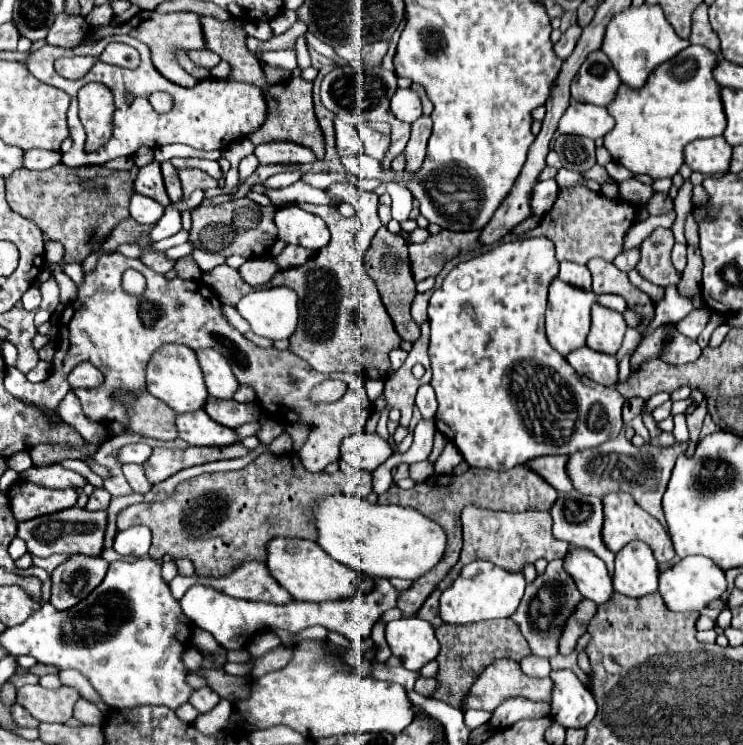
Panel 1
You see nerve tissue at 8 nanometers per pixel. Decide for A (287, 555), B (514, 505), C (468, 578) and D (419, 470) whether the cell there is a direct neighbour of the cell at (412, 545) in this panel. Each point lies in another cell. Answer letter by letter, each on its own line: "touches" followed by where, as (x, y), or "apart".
A: touches (341, 563)
B: touches (429, 519)
C: apart
D: apart

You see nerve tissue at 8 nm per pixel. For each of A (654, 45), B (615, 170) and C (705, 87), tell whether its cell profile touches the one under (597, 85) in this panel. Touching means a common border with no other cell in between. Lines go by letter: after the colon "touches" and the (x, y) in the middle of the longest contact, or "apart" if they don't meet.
A: touches (611, 63)
B: apart
C: touches (614, 96)

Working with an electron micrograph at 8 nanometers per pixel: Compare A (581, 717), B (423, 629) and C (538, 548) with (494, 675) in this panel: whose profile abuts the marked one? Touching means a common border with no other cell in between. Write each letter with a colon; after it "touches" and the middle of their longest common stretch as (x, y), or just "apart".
A: touches (552, 689)
B: apart
C: apart

